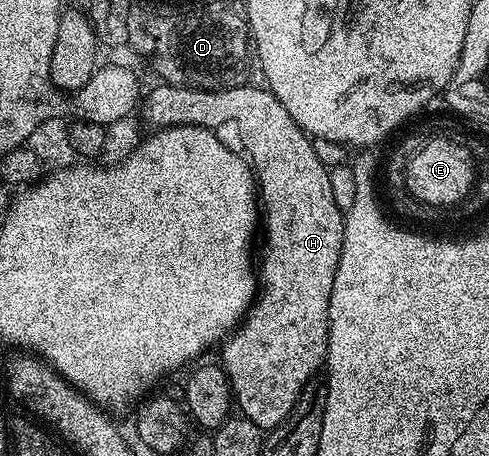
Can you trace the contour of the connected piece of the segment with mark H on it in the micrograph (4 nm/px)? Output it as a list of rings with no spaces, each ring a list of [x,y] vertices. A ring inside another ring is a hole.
[[[170,84],[158,85],[159,86],[153,87],[152,90],[148,92],[147,99],[145,99],[144,102],[142,99],[141,102],[141,114],[143,110],[143,118],[151,125],[151,128],[166,128],[169,126],[206,126],[208,128],[220,128],[219,126],[225,125],[226,122],[235,122],[236,128],[239,129],[239,138],[243,141],[244,148],[242,147],[242,149],[245,151],[246,157],[249,159],[249,165],[257,179],[257,194],[261,199],[261,226],[262,229],[263,226],[267,229],[267,247],[263,250],[263,267],[258,267],[257,270],[257,282],[261,287],[261,293],[256,297],[255,301],[251,303],[243,321],[239,323],[234,333],[222,343],[221,351],[223,350],[223,359],[221,359],[221,365],[223,371],[227,374],[227,379],[231,382],[233,402],[237,407],[238,413],[242,415],[242,417],[253,420],[253,424],[257,424],[264,432],[270,432],[289,417],[291,409],[297,404],[299,393],[305,388],[305,384],[324,369],[327,361],[329,296],[333,292],[333,276],[337,272],[337,264],[341,260],[343,219],[345,214],[344,211],[339,210],[337,204],[334,203],[329,170],[328,167],[323,167],[323,162],[319,159],[318,152],[315,151],[316,143],[295,123],[293,116],[289,116],[289,112],[285,112],[281,100],[277,100],[277,96],[273,96],[270,90],[264,88],[262,85],[259,85],[259,87],[246,86],[246,84],[229,86],[226,90],[198,90],[197,88],[189,88],[188,86],[173,86]]]

